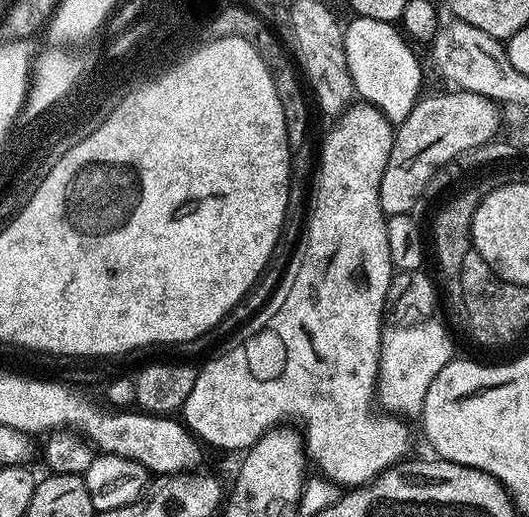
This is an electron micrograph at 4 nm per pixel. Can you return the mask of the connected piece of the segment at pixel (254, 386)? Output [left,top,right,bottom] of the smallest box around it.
[181,100,407,488]

